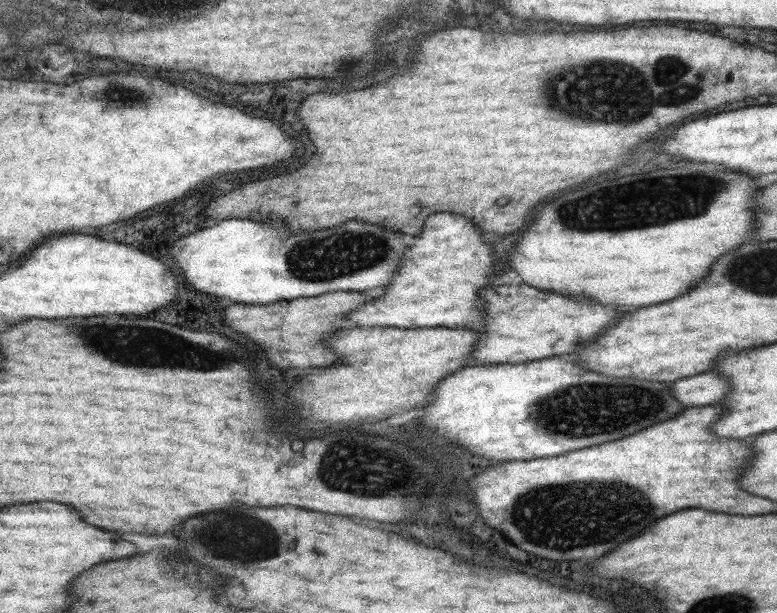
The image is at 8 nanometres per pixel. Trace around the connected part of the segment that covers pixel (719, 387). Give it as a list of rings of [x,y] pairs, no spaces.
[[[705,371],[689,376],[687,380],[671,382],[669,387],[673,397],[683,405],[683,408],[704,407],[723,400],[723,396],[730,388],[725,380],[727,378],[715,371]]]

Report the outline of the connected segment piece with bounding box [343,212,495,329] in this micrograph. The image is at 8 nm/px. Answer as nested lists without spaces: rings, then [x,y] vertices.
[[[437,212],[431,220],[425,222],[421,232],[410,239],[406,239],[403,255],[399,258],[400,265],[391,274],[389,284],[374,291],[371,302],[363,302],[359,310],[345,314],[352,326],[357,327],[393,327],[402,329],[414,328],[463,328],[469,322],[475,322],[482,317],[483,305],[479,299],[479,290],[487,288],[489,278],[495,272],[495,258],[493,258],[493,244],[487,243],[481,236],[481,229],[477,229],[471,220],[447,212]]]

